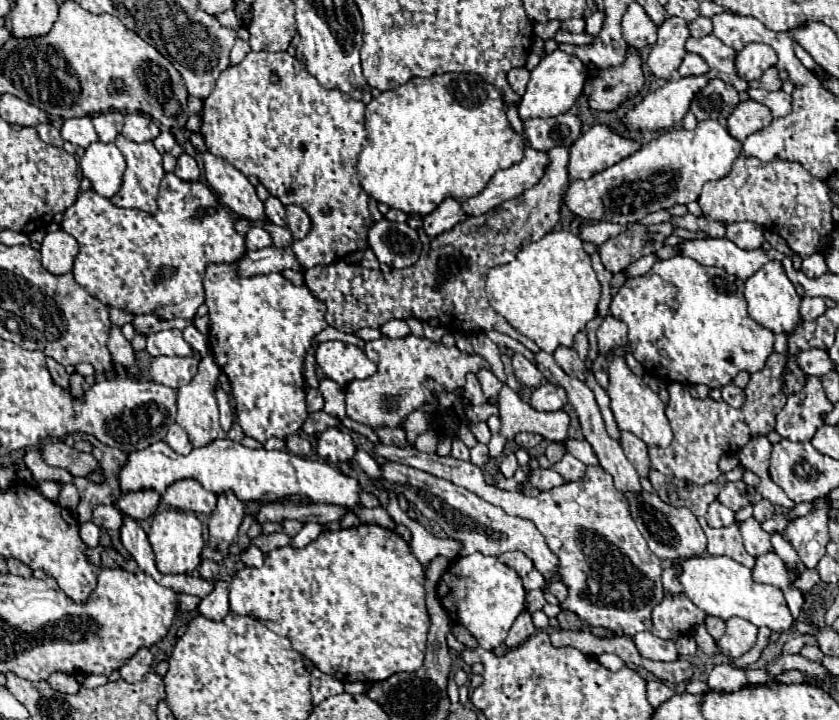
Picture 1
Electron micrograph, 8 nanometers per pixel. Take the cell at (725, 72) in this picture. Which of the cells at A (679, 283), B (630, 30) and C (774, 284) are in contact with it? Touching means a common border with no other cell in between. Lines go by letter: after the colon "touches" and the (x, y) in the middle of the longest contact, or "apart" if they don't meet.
A: apart
B: apart
C: apart

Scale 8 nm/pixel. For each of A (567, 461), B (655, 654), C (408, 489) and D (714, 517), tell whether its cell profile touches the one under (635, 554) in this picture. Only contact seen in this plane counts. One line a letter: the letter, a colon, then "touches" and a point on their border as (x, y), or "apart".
A: touches (580, 478)
B: touches (640, 632)
C: touches (485, 500)
D: apart

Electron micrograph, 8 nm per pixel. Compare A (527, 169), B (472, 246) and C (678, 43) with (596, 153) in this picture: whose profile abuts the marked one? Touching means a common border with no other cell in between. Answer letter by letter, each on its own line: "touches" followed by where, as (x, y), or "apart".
A: apart
B: touches (567, 165)
C: apart

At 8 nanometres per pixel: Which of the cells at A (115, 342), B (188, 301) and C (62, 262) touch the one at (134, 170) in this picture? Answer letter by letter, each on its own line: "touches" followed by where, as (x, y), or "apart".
A: apart
B: touches (138, 208)
C: apart

